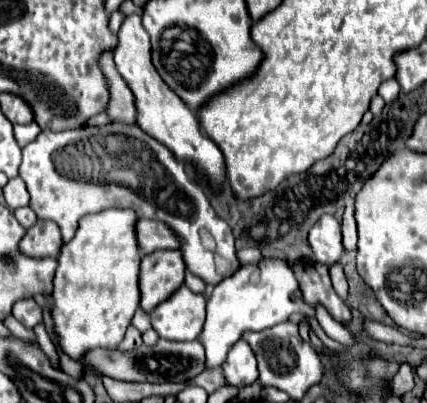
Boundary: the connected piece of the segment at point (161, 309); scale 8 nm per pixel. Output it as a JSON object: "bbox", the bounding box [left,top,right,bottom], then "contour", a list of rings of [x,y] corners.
{"bbox":[150,286,206,342],"contour":[[[186,286],[178,288],[166,302],[158,304],[152,312],[150,312],[150,320],[152,320],[152,328],[158,332],[160,338],[164,340],[176,340],[176,342],[186,342],[186,340],[196,340],[202,332],[204,326],[204,304],[206,298],[202,294],[194,294],[190,292]]]}

